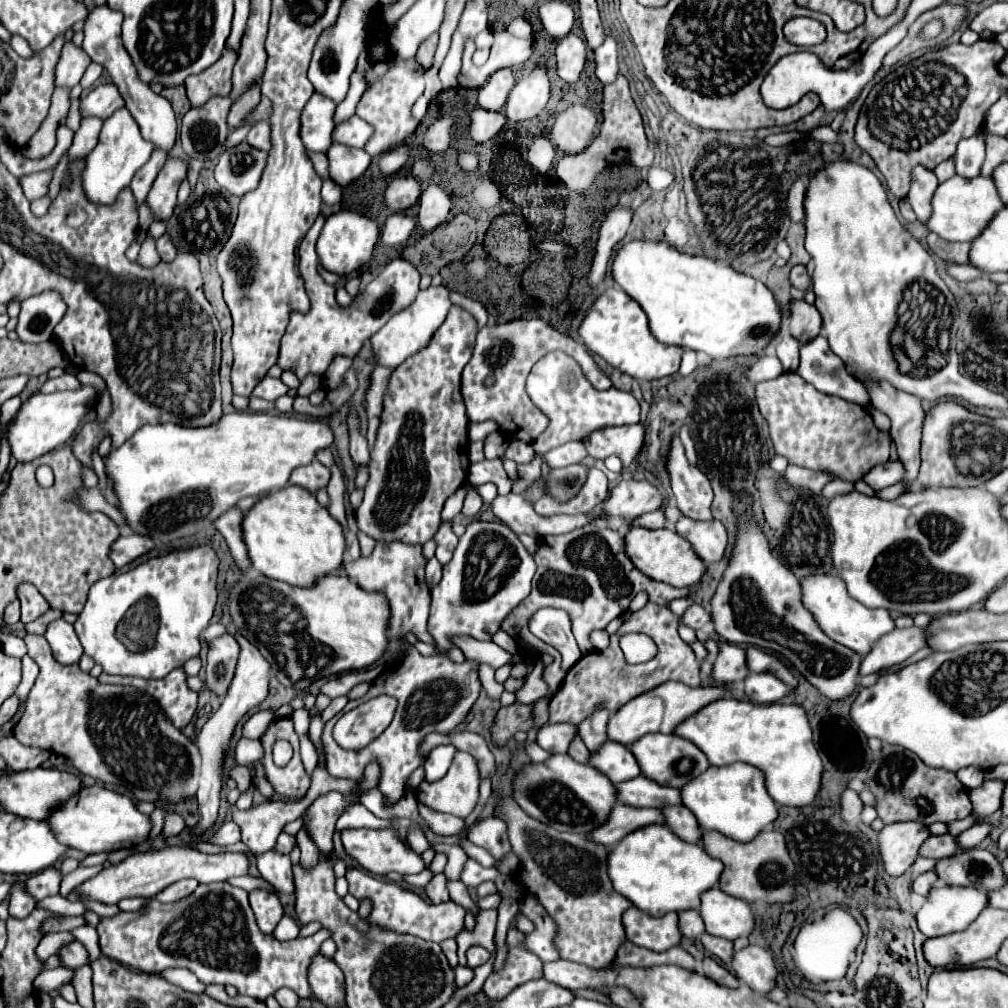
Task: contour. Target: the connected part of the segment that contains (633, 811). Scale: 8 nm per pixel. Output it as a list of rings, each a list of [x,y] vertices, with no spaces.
[[[613,805],[607,821],[601,827],[593,829],[587,835],[587,839],[597,845],[611,847],[611,845],[617,845],[633,829],[649,825],[649,823],[663,823],[659,809],[639,809],[639,807],[629,807],[629,805]]]

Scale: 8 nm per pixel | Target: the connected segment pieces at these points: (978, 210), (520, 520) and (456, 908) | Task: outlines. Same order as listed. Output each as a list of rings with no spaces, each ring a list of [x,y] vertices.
[[[951,177],[943,183],[937,185],[933,199],[931,199],[931,217],[925,223],[929,227],[929,231],[937,233],[939,237],[943,237],[945,241],[975,241],[975,237],[981,233],[983,225],[987,225],[987,221],[991,221],[993,213],[997,213],[1003,203],[999,201],[999,195],[995,195],[995,185],[991,185],[989,177],[973,177],[973,179],[965,179],[965,177]]]
[[[509,493],[507,497],[495,497],[495,501],[491,503],[491,509],[497,515],[497,519],[509,525],[509,529],[515,531],[517,535],[521,533],[535,535],[535,537],[559,535],[559,533],[567,533],[571,529],[591,523],[591,513],[541,517],[523,499],[523,495],[515,495],[515,493]]]
[[[347,869],[347,881],[349,881],[349,893],[357,897],[359,901],[369,897],[373,901],[373,911],[369,915],[369,921],[375,925],[383,925],[383,929],[395,929],[395,933],[409,933],[415,937],[421,937],[425,941],[441,943],[449,937],[455,937],[459,931],[463,931],[463,917],[465,909],[453,901],[433,905],[425,897],[415,895],[413,891],[405,891],[395,883],[377,881],[375,877],[367,875],[361,869]]]

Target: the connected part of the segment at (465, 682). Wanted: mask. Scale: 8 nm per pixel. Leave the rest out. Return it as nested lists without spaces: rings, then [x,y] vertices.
[[[413,645],[405,647],[405,657],[403,661],[385,671],[383,675],[379,675],[369,691],[355,701],[349,701],[343,707],[343,713],[349,711],[351,707],[361,705],[363,699],[373,699],[377,695],[391,695],[397,699],[397,711],[395,717],[391,721],[391,725],[383,731],[383,735],[379,735],[377,739],[373,739],[367,747],[359,749],[359,751],[347,751],[341,749],[333,735],[331,729],[335,725],[335,721],[339,719],[339,715],[335,715],[333,719],[329,719],[323,727],[323,747],[325,747],[325,759],[327,759],[327,771],[333,777],[343,777],[343,779],[359,779],[363,775],[363,769],[367,763],[371,761],[379,761],[381,765],[381,783],[379,783],[379,791],[389,797],[391,803],[397,803],[403,797],[405,791],[405,781],[407,777],[425,763],[425,759],[417,753],[419,743],[423,741],[425,735],[439,731],[439,733],[449,733],[451,729],[455,729],[459,723],[465,721],[471,705],[475,703],[477,695],[481,689],[481,682],[477,672],[477,663],[473,661],[465,661],[461,665],[449,661],[445,655],[431,655],[425,657],[421,655]]]

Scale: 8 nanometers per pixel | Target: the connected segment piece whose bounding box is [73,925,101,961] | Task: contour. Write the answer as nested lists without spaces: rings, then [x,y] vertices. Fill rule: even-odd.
[[[83,925],[83,927],[79,927],[79,929],[73,929],[73,935],[75,935],[75,939],[77,939],[77,941],[81,941],[81,943],[83,943],[83,947],[89,951],[91,961],[95,961],[95,959],[101,955],[101,951],[99,951],[97,931],[95,931],[93,927]]]

